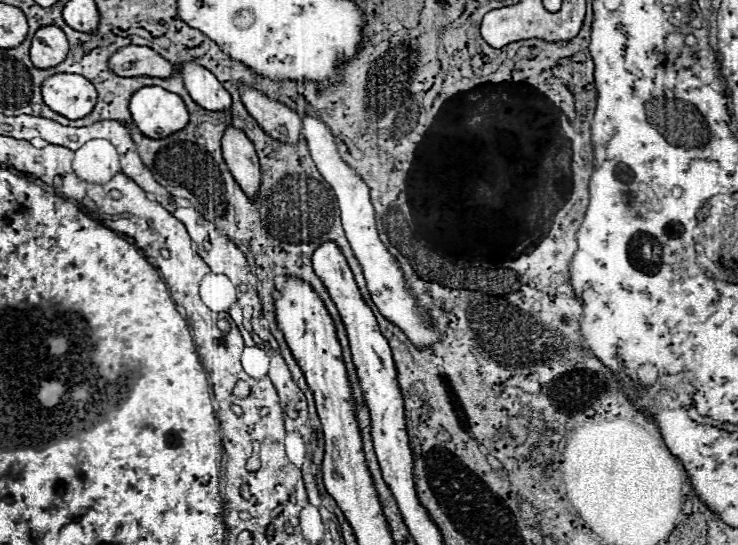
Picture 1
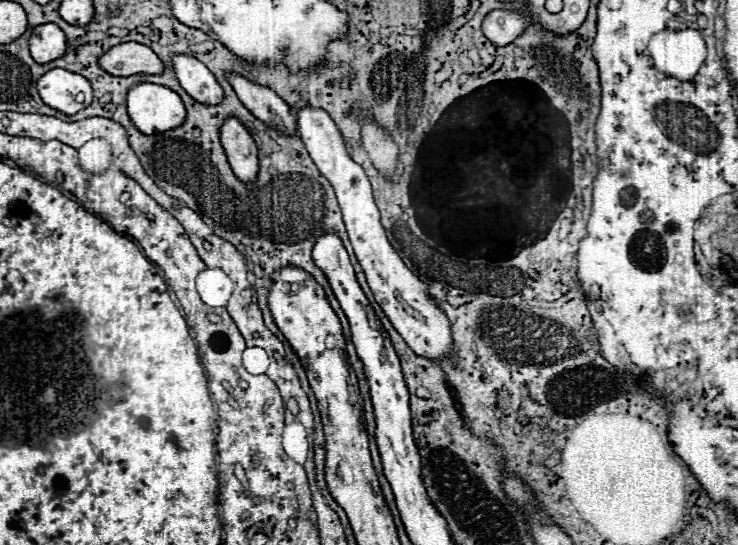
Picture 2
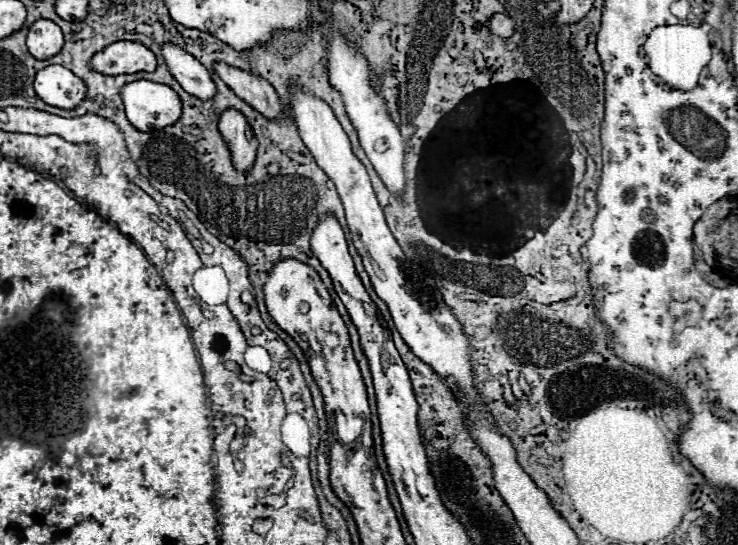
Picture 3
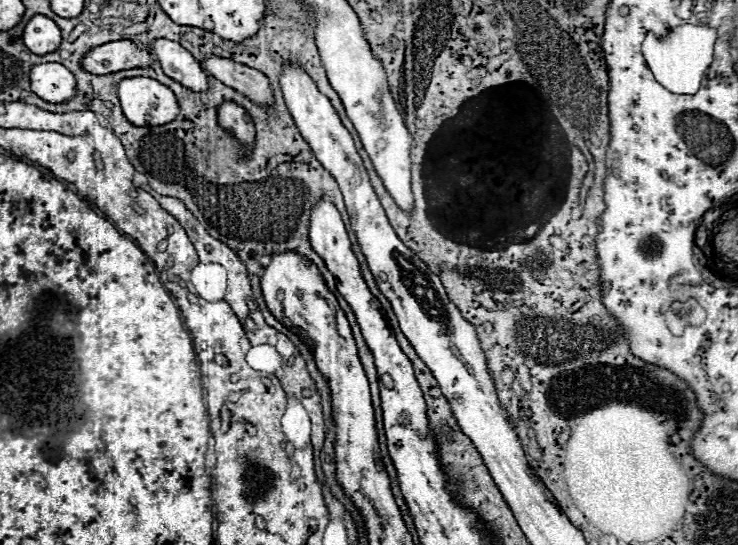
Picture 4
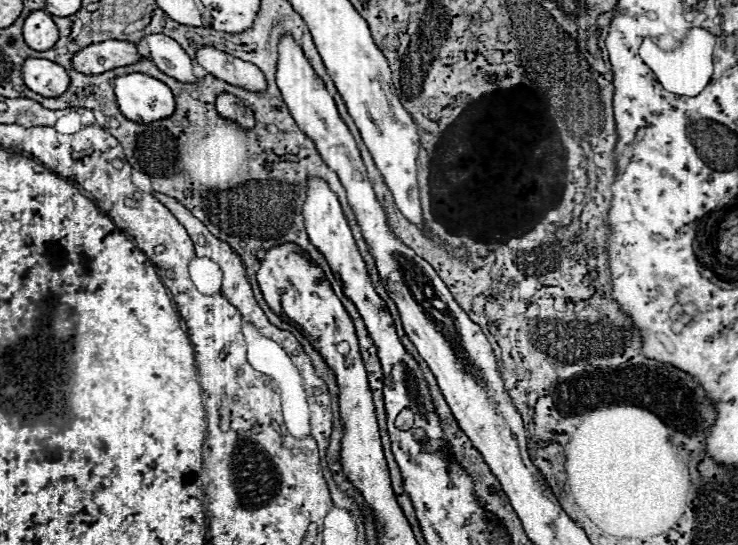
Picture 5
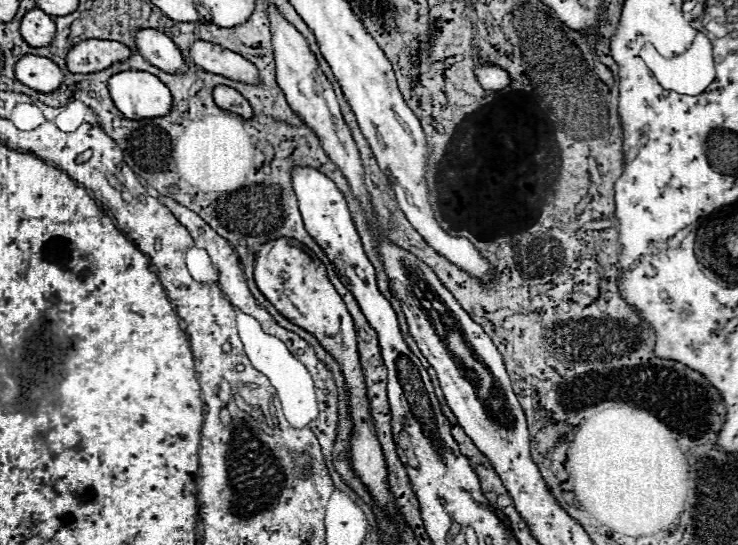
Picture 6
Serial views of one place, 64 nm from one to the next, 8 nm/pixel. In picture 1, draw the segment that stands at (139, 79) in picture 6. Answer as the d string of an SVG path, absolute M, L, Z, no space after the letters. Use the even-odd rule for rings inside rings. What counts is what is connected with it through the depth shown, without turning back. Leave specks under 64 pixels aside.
M144 86L130 98L130 114L140 132L148 138L166 138L188 124L188 110L182 98L160 86Z

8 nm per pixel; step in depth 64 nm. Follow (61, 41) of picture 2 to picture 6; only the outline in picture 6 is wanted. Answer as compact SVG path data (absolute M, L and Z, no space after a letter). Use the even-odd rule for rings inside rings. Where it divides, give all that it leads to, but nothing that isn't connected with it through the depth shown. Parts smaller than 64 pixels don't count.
M32 8L22 16L20 34L34 48L48 46L56 34L56 24L40 8Z

